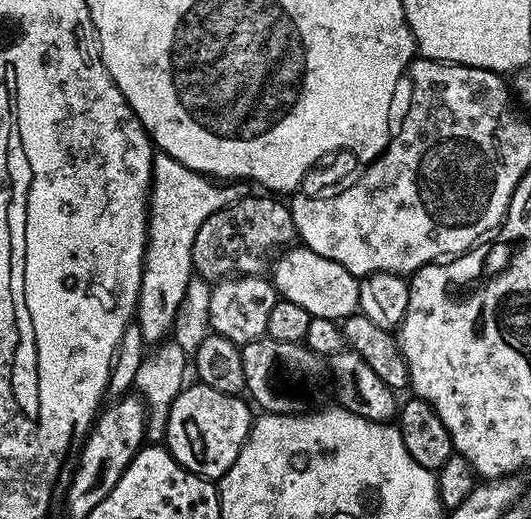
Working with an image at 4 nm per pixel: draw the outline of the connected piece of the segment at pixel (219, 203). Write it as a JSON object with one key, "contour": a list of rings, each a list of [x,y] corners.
{"contour":[[[163,152],[152,156],[152,189],[148,215],[148,249],[144,251],[144,271],[140,285],[140,301],[134,315],[145,343],[165,341],[171,335],[180,306],[188,294],[188,285],[194,277],[192,245],[198,228],[206,224],[214,212],[233,206],[245,197],[245,183],[217,184],[211,177],[186,168],[174,156]]]}

